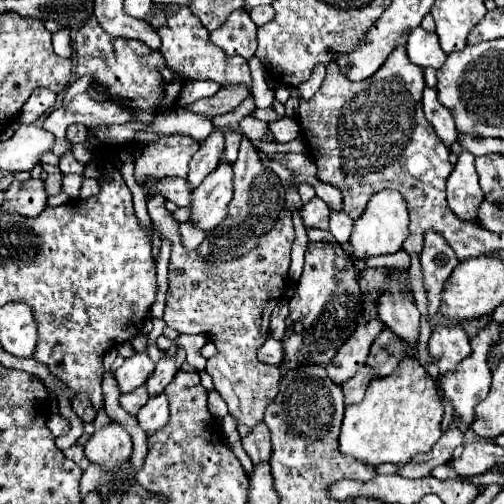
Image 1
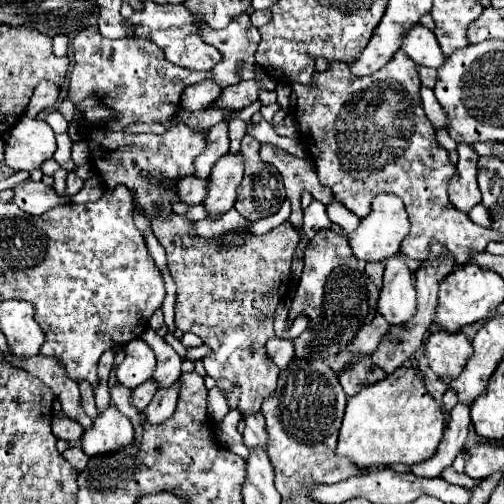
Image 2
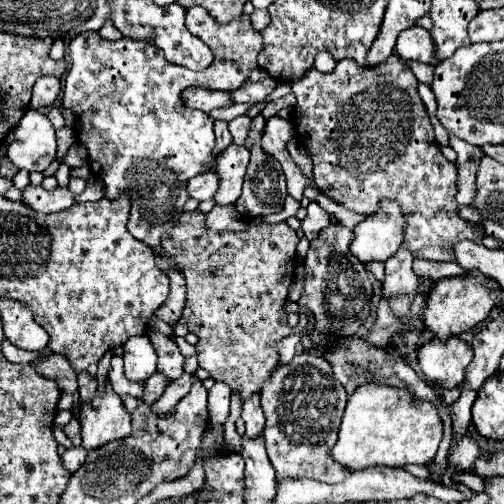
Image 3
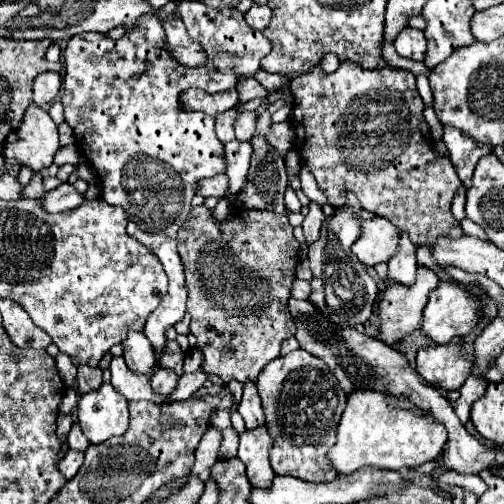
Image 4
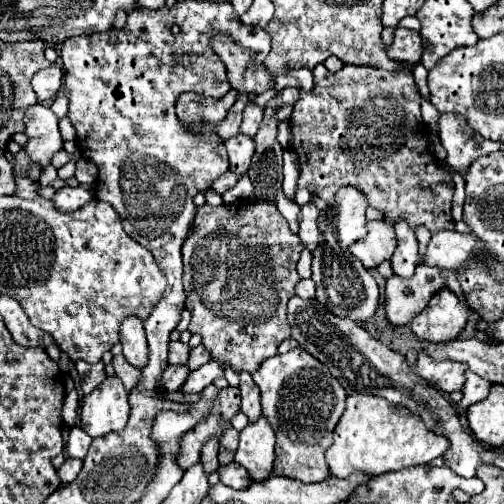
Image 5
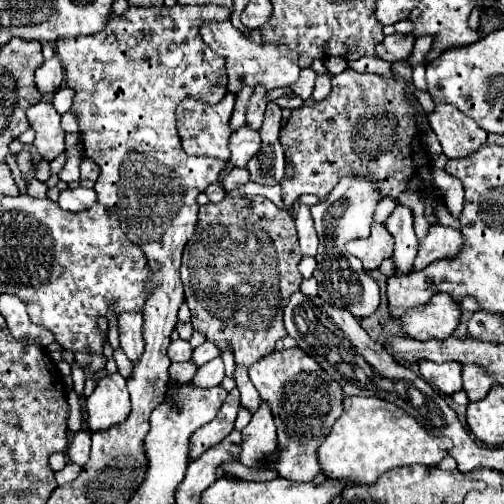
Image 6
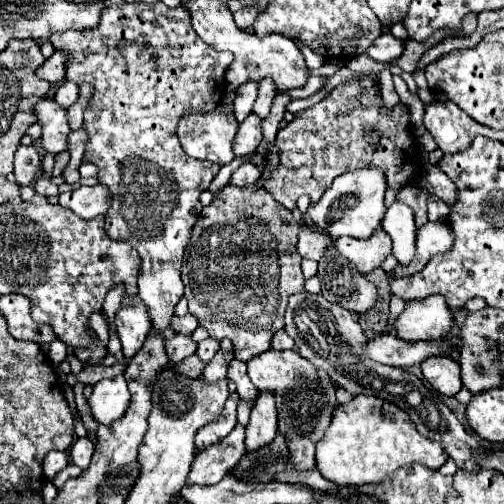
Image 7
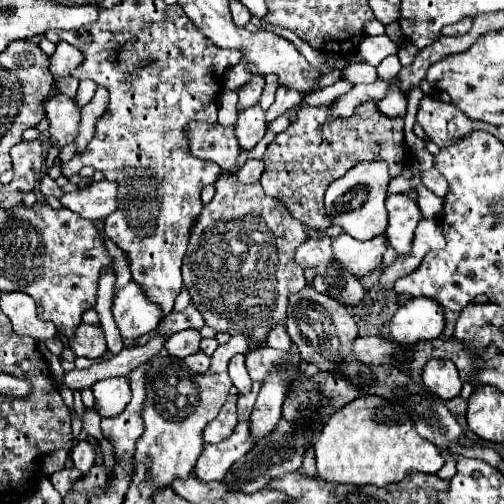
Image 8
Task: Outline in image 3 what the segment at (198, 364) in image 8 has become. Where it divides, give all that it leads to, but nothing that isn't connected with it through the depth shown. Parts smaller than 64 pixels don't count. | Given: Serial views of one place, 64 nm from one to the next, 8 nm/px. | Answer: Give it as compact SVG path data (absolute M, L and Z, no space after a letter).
M158 372L152 374L152 376L144 382L144 392L142 392L140 402L144 402L144 404L154 404L168 384L170 384L170 382L168 382L166 376L162 376L162 374L158 374Z

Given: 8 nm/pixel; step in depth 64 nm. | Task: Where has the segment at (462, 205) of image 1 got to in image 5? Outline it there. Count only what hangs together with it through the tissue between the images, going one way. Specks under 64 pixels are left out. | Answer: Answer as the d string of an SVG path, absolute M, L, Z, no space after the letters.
M442 114L438 122L440 142L444 144L448 158L446 162L454 168L458 174L466 174L470 164L490 152L500 150L500 142L484 140L480 134L476 134L466 122L452 114Z

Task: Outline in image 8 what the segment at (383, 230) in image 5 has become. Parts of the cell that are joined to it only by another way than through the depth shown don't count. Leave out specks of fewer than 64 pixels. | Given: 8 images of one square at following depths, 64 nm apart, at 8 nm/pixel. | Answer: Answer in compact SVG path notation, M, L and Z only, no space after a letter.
M340 234L334 244L334 258L354 272L354 276L364 276L382 264L386 252L386 236L380 234L368 242L354 240L348 234Z

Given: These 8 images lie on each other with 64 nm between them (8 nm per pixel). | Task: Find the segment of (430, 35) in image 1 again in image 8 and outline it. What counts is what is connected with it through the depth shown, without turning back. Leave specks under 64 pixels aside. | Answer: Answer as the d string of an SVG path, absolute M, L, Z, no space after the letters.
M386 34L384 36L368 36L362 44L360 44L360 56L370 64L370 66L378 66L386 56L398 54L398 44L392 42Z

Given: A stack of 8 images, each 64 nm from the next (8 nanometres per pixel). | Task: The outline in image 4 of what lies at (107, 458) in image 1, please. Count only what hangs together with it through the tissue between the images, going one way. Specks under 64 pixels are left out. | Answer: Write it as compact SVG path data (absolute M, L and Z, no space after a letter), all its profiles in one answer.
M102 384L78 402L78 424L90 444L102 444L128 430L128 402L112 384Z

